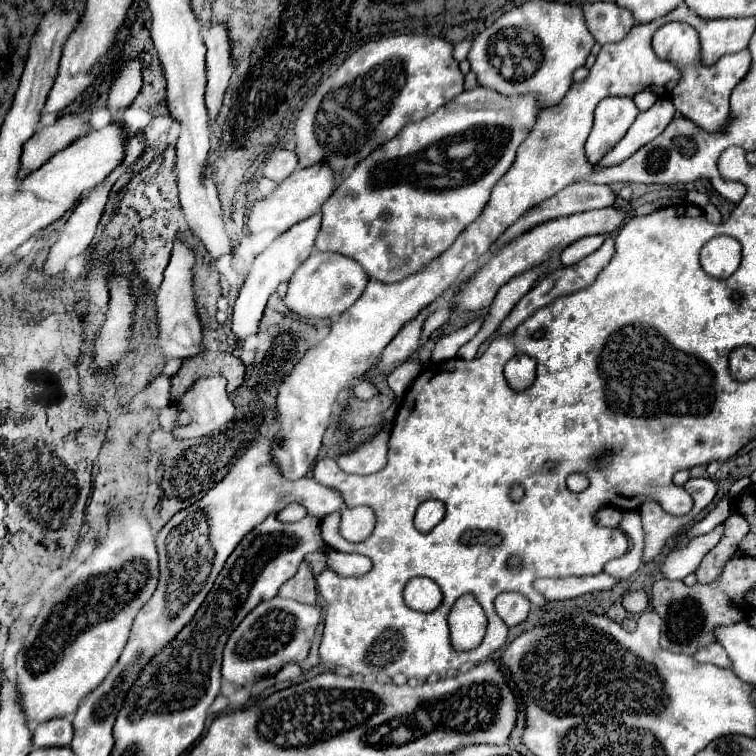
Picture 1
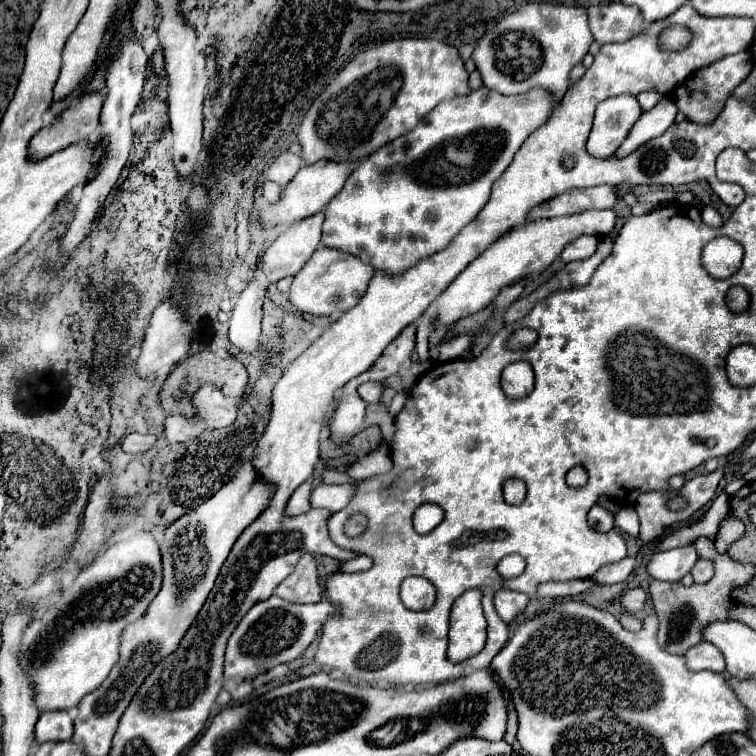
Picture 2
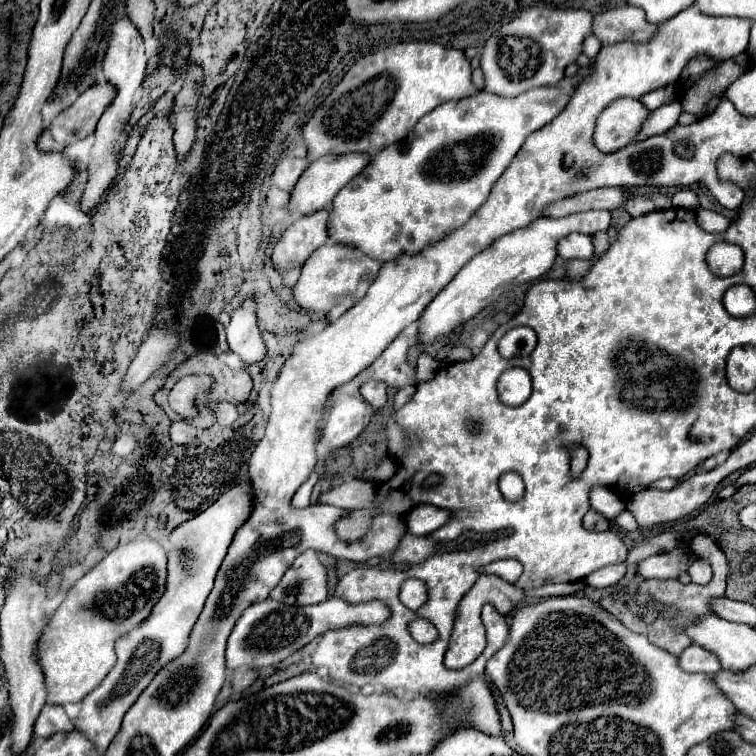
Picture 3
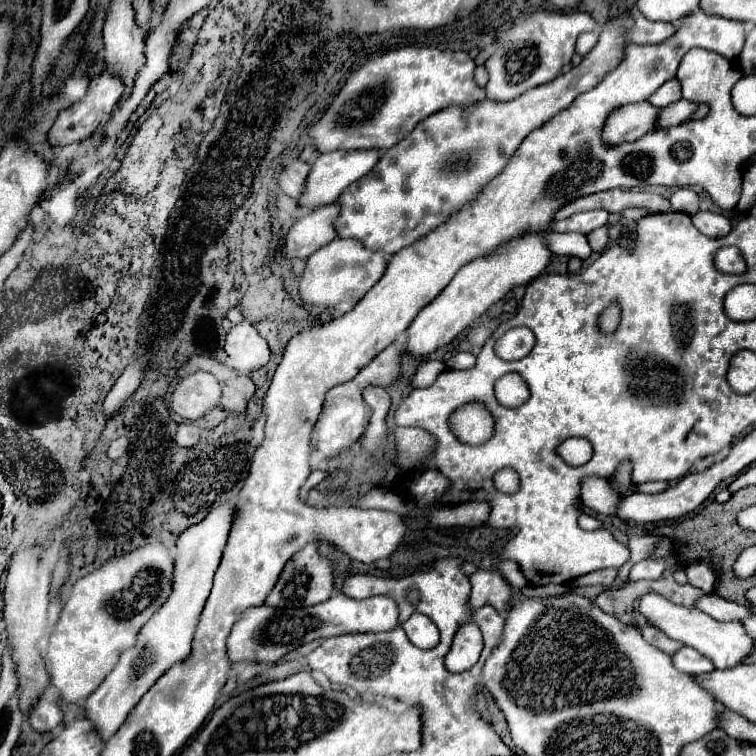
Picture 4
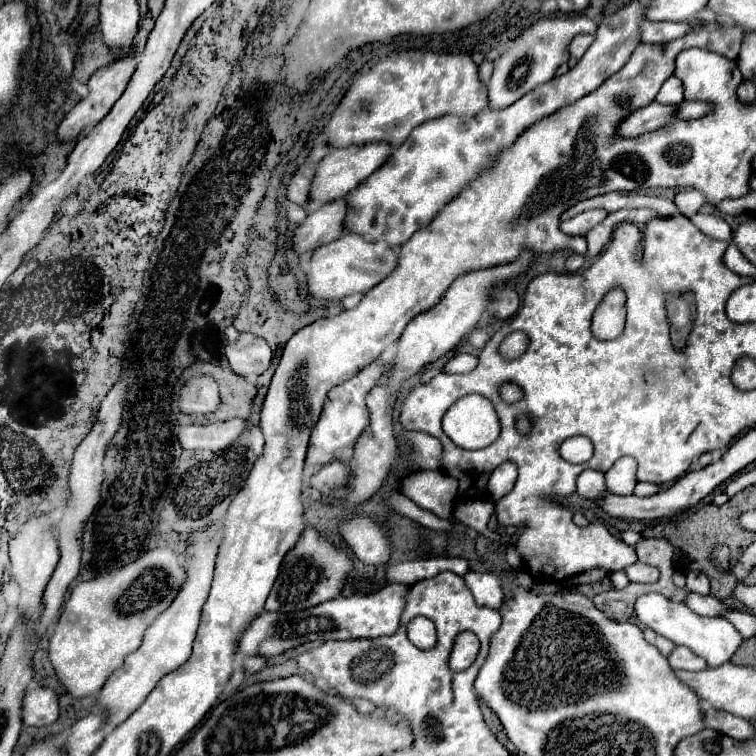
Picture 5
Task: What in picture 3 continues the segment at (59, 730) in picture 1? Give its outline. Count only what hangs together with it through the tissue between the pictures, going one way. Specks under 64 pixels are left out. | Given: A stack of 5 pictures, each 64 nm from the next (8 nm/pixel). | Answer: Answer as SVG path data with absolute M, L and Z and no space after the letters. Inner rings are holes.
M44 706L36 724L34 724L34 734L38 738L50 738L58 732L70 732L74 728L72 720L66 716L62 706Z

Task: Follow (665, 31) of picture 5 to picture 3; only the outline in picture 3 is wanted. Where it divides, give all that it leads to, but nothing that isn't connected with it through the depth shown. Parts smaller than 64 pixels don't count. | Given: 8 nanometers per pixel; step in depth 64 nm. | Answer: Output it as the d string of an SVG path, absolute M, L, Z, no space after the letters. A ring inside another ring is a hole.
M624 4L612 10L604 10L594 14L592 34L602 44L614 44L624 40L646 42L656 32L656 24L650 24L644 12L636 6Z

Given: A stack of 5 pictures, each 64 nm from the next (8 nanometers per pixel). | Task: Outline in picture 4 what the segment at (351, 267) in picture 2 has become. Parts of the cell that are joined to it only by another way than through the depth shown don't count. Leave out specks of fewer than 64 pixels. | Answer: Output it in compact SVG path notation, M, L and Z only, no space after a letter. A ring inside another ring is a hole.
M334 238L330 244L316 250L308 260L300 278L300 298L306 304L332 308L342 300L360 300L384 274L388 256L366 250L358 240Z

